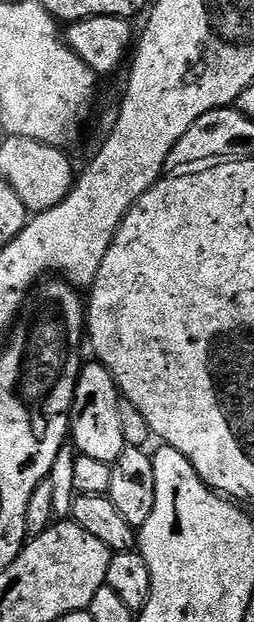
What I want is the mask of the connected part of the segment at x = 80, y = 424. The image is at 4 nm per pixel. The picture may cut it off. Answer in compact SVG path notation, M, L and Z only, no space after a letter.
M100 363L83 364L82 375L74 392L74 407L70 410L72 445L81 456L100 459L100 463L113 465L128 448L124 431L120 428L120 394L110 370Z

